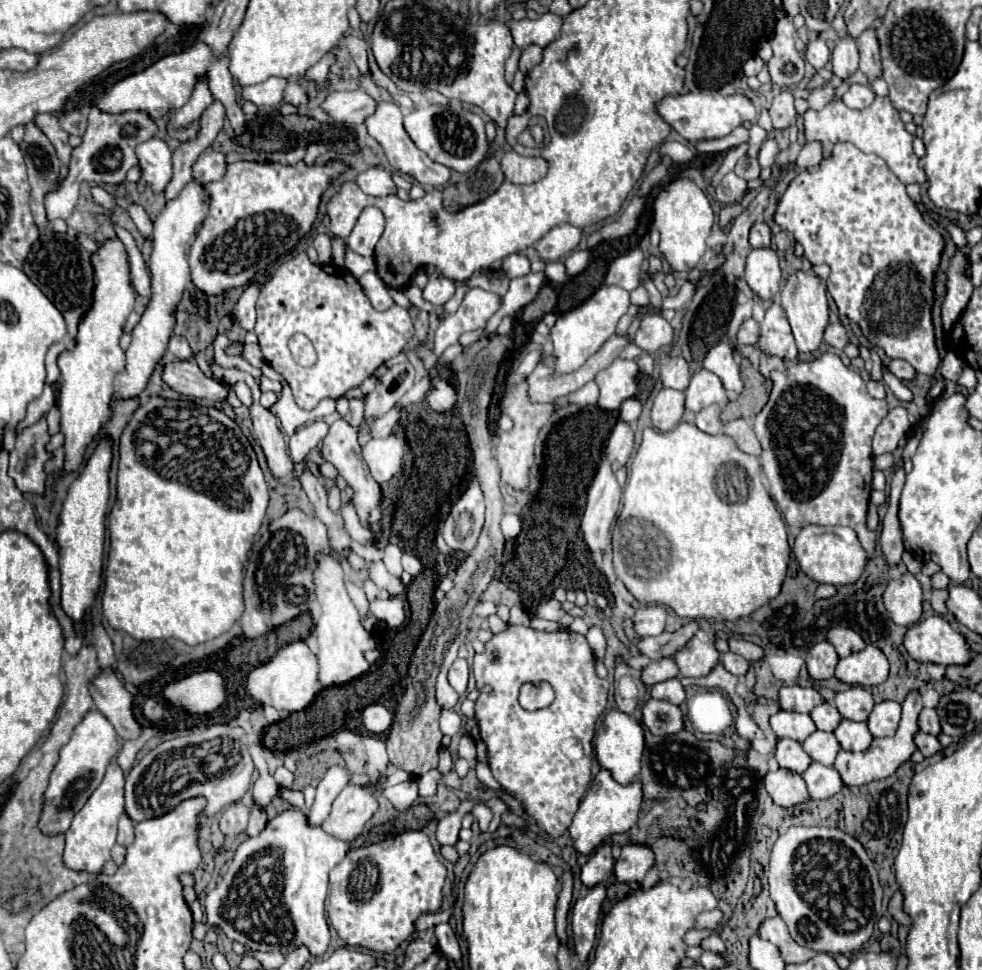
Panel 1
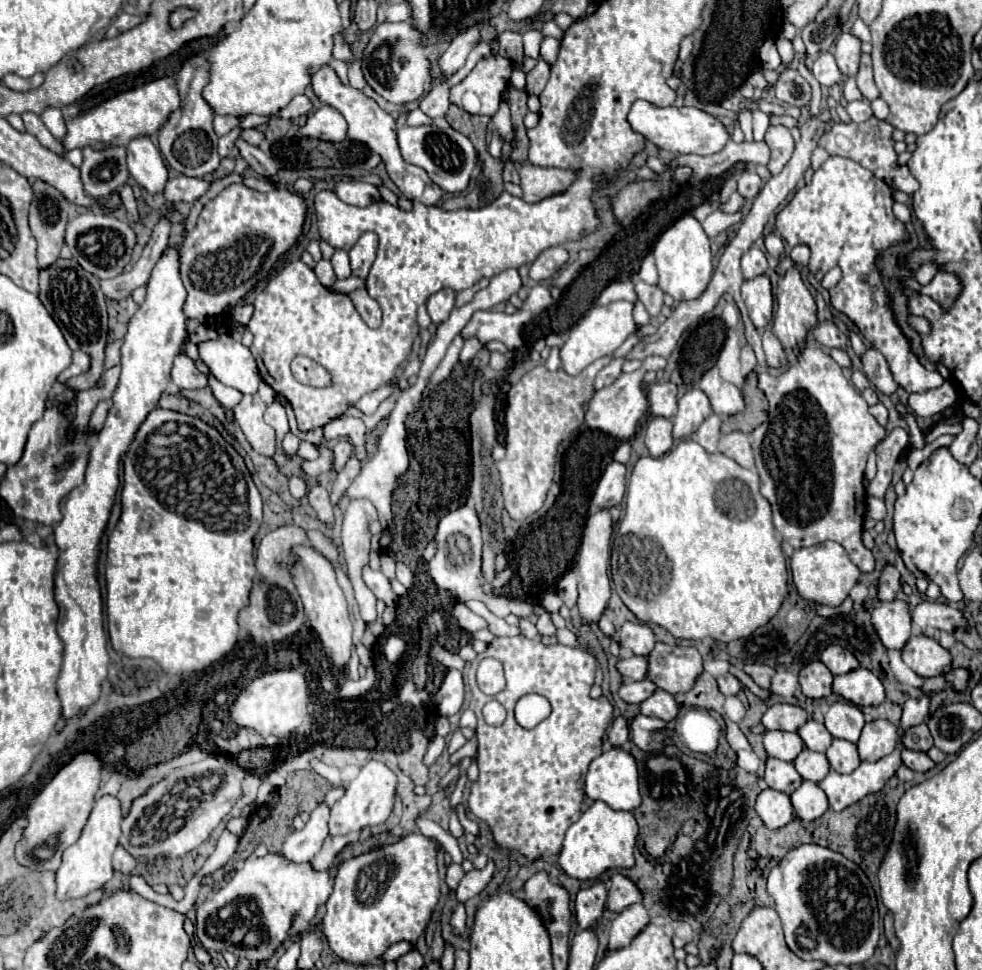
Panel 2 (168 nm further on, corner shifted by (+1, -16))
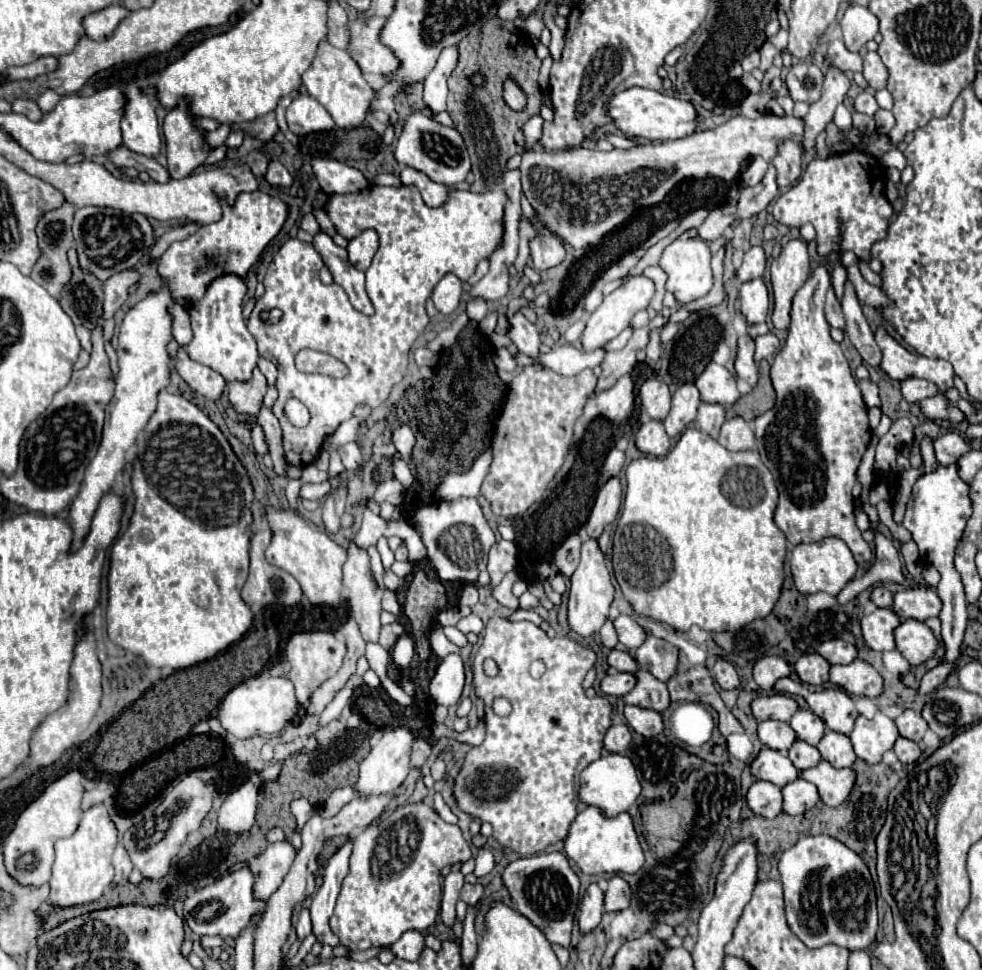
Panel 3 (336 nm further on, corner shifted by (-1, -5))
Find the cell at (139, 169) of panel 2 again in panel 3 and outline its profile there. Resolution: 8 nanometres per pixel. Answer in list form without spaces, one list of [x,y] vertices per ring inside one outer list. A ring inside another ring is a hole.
[[[125,83],[125,97],[125,117],[121,121],[123,145],[139,155],[157,157],[161,149],[161,137],[151,99],[141,93],[137,83]]]

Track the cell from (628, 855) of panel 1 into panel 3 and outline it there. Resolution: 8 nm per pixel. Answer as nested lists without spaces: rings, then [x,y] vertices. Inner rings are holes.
[[[619,875],[609,879],[609,887],[605,891],[605,911],[621,911],[631,903],[631,887]]]

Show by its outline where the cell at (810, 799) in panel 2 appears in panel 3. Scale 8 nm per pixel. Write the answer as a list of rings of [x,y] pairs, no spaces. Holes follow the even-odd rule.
[[[801,777],[785,785],[785,813],[789,815],[801,815],[809,809],[813,809],[819,801],[819,791],[809,781],[803,781]]]

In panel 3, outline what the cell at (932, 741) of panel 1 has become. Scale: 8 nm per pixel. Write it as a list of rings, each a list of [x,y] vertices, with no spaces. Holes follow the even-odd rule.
[[[899,737],[893,751],[897,753],[897,757],[903,761],[904,764],[916,763],[921,757],[921,749],[915,741],[909,741],[905,737]]]

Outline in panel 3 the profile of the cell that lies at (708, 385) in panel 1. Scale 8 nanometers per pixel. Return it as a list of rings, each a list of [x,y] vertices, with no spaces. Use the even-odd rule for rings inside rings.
[[[691,383],[691,385],[681,385],[671,401],[671,411],[667,415],[665,423],[665,431],[669,437],[679,435],[695,417],[697,417],[697,407],[701,405],[701,397],[699,397],[699,389]]]

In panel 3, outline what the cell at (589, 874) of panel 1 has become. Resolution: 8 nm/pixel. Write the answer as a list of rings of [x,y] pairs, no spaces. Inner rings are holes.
[[[591,883],[585,889],[585,895],[583,895],[579,911],[581,911],[581,915],[579,915],[577,923],[579,923],[581,933],[593,931],[599,925],[601,915],[603,915],[603,891],[599,889],[597,883]]]

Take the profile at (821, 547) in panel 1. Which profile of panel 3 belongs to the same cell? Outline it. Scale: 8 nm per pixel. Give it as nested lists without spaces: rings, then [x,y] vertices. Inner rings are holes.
[[[827,537],[827,539],[817,541],[817,543],[795,545],[795,549],[791,553],[789,565],[791,565],[795,587],[801,593],[819,593],[819,591],[825,591],[829,595],[839,595],[839,591],[857,573],[857,563],[855,563],[853,553],[851,553],[851,549],[847,549],[847,543],[843,539],[839,539],[839,537]]]

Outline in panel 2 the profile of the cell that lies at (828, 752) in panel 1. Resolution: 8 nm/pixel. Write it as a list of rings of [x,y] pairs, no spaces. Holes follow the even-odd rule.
[[[803,748],[803,752],[793,760],[793,764],[795,764],[795,770],[801,774],[801,778],[811,782],[821,782],[831,770],[825,756],[809,748]]]

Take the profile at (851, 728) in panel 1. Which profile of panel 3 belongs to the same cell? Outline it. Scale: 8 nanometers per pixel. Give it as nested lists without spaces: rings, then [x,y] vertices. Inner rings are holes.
[[[827,731],[825,737],[819,741],[817,745],[819,753],[823,755],[825,761],[829,761],[833,767],[841,769],[841,767],[851,767],[855,763],[855,751],[851,749],[851,739],[849,735],[843,733],[835,733],[835,731]]]

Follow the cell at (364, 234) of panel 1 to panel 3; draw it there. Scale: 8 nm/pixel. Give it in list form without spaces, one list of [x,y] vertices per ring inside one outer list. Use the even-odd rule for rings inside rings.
[[[367,229],[367,231],[363,231],[361,235],[357,235],[355,239],[349,241],[349,245],[347,245],[349,261],[351,261],[357,269],[365,271],[365,269],[371,265],[371,259],[373,259],[373,255],[375,255],[377,247],[379,247],[379,237],[377,237],[377,233],[375,233],[373,229]]]

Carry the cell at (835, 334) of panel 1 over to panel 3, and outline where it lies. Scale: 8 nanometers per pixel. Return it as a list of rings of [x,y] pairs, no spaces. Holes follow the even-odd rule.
[[[833,287],[827,291],[827,301],[825,301],[825,317],[827,317],[827,323],[829,323],[831,327],[843,329],[843,311],[841,311],[839,301],[835,299]]]

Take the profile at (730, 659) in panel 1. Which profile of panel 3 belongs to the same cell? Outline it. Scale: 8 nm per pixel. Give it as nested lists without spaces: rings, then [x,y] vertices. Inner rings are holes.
[[[717,659],[715,667],[713,667],[713,677],[723,689],[737,689],[739,687],[739,675],[737,675],[735,667],[725,659]]]

